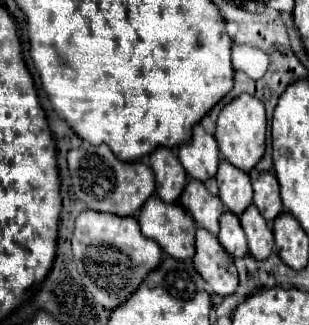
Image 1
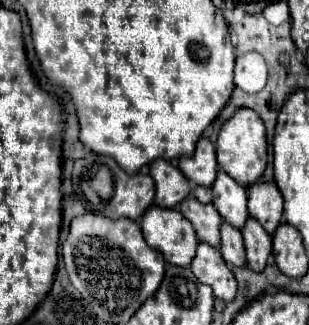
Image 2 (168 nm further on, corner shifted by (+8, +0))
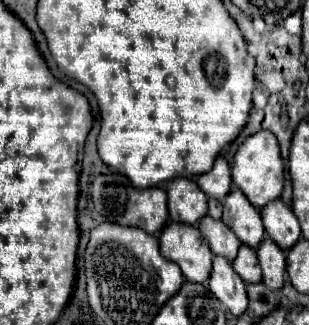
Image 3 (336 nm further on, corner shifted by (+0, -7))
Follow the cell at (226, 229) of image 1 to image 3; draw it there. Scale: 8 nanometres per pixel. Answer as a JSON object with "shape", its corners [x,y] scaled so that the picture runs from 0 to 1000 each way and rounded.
{"shape":[[[777,757],[764,800],[751,806],[764,843],[809,874],[835,874],[848,862],[841,849],[841,812],[828,800],[828,769],[803,763],[803,757]]]}

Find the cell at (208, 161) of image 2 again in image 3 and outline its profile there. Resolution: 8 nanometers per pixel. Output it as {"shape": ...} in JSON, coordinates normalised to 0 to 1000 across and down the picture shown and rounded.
{"shape":[[[706,480],[686,523],[641,542],[641,572],[647,585],[680,603],[680,609],[699,609],[699,615],[725,615],[725,603],[744,591],[751,578],[751,548],[744,548],[744,511],[738,498]]]}

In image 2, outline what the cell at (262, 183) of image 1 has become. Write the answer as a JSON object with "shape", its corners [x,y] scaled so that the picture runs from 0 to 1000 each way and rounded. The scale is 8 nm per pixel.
{"shape":[[[835,557],[803,575],[809,668],[828,668],[874,723],[913,686],[913,631],[913,594],[887,563]]]}

